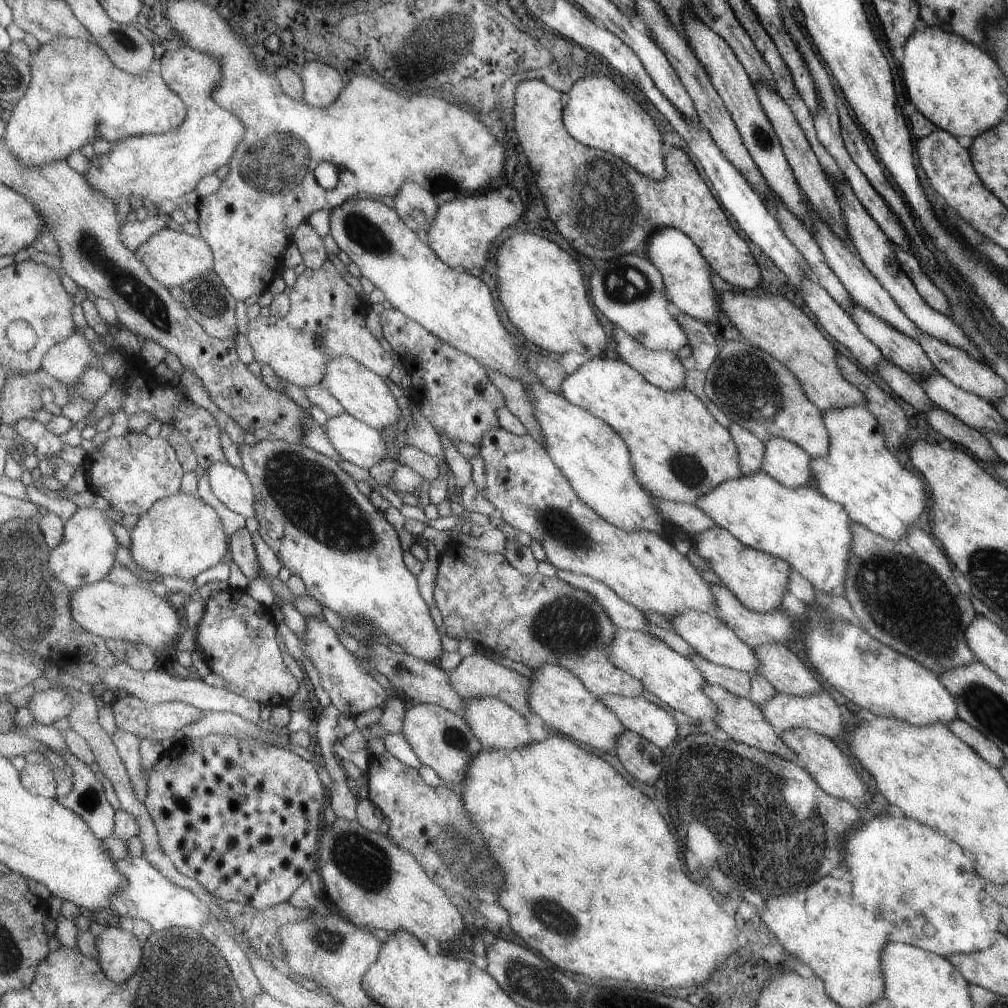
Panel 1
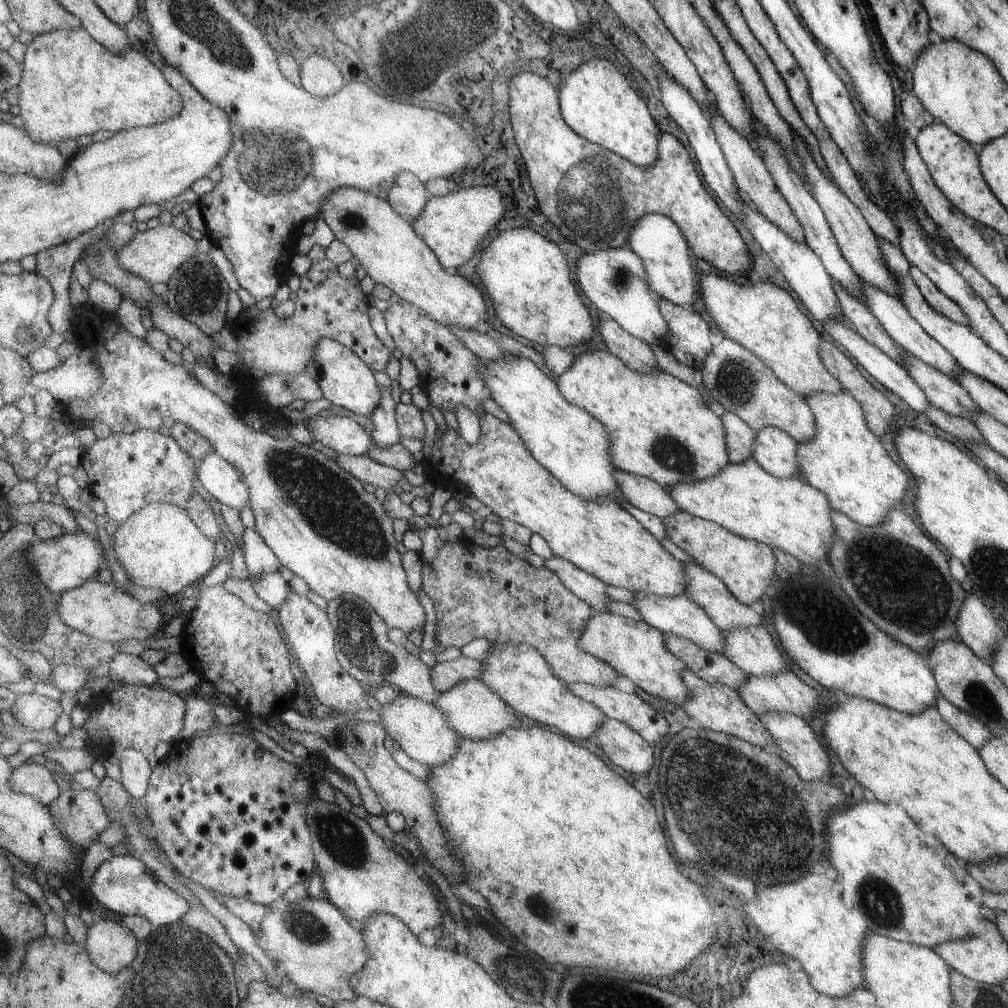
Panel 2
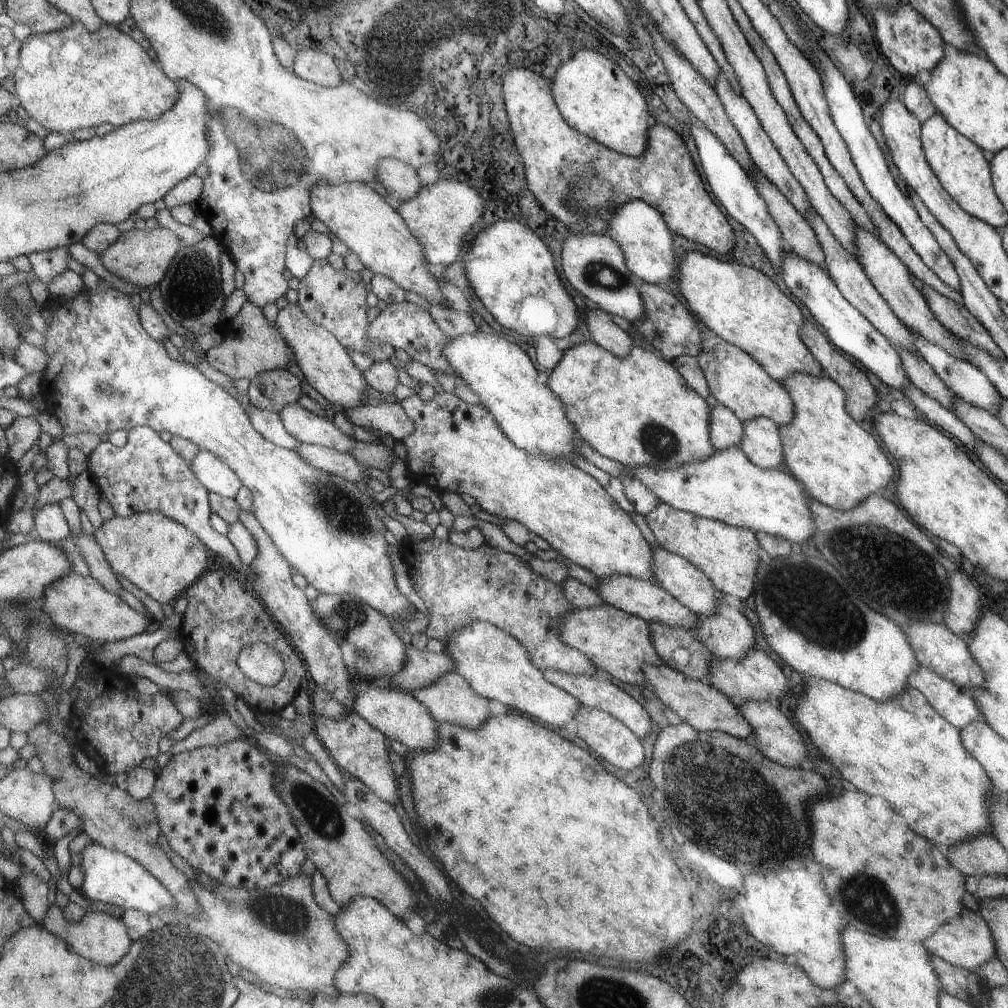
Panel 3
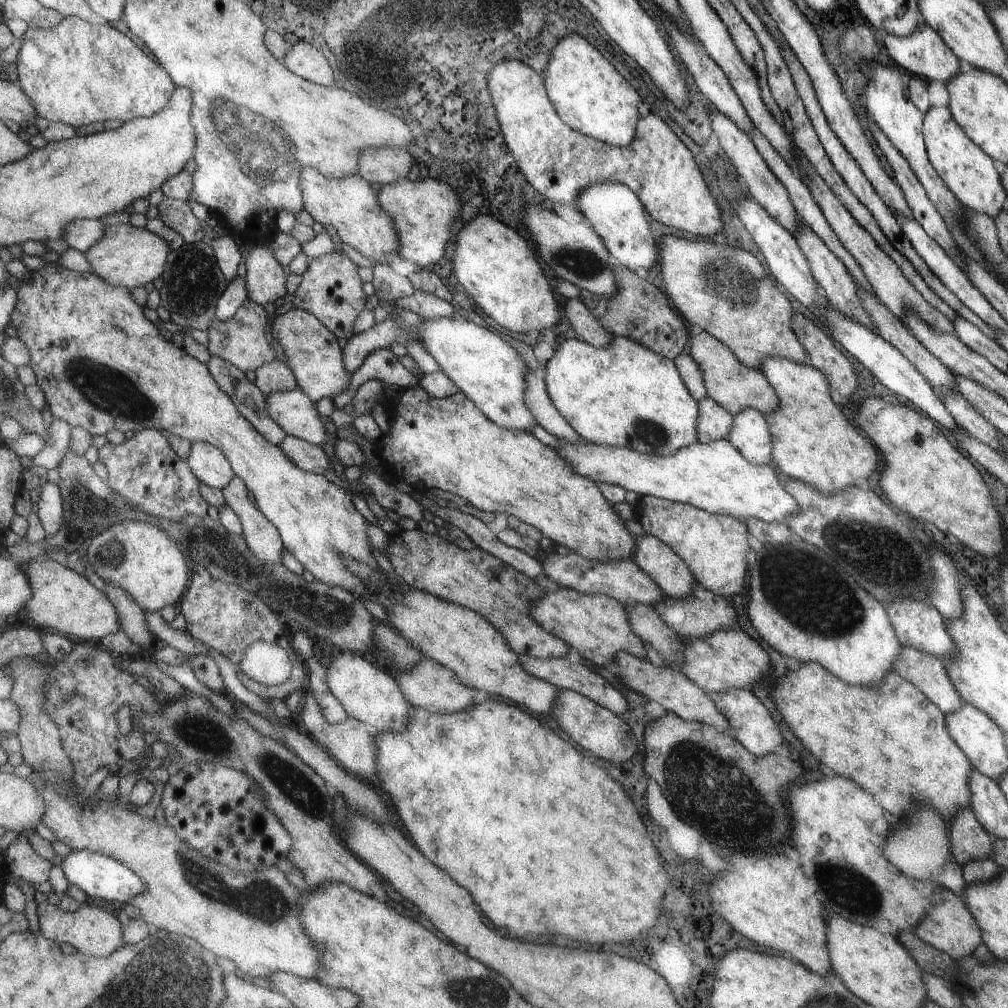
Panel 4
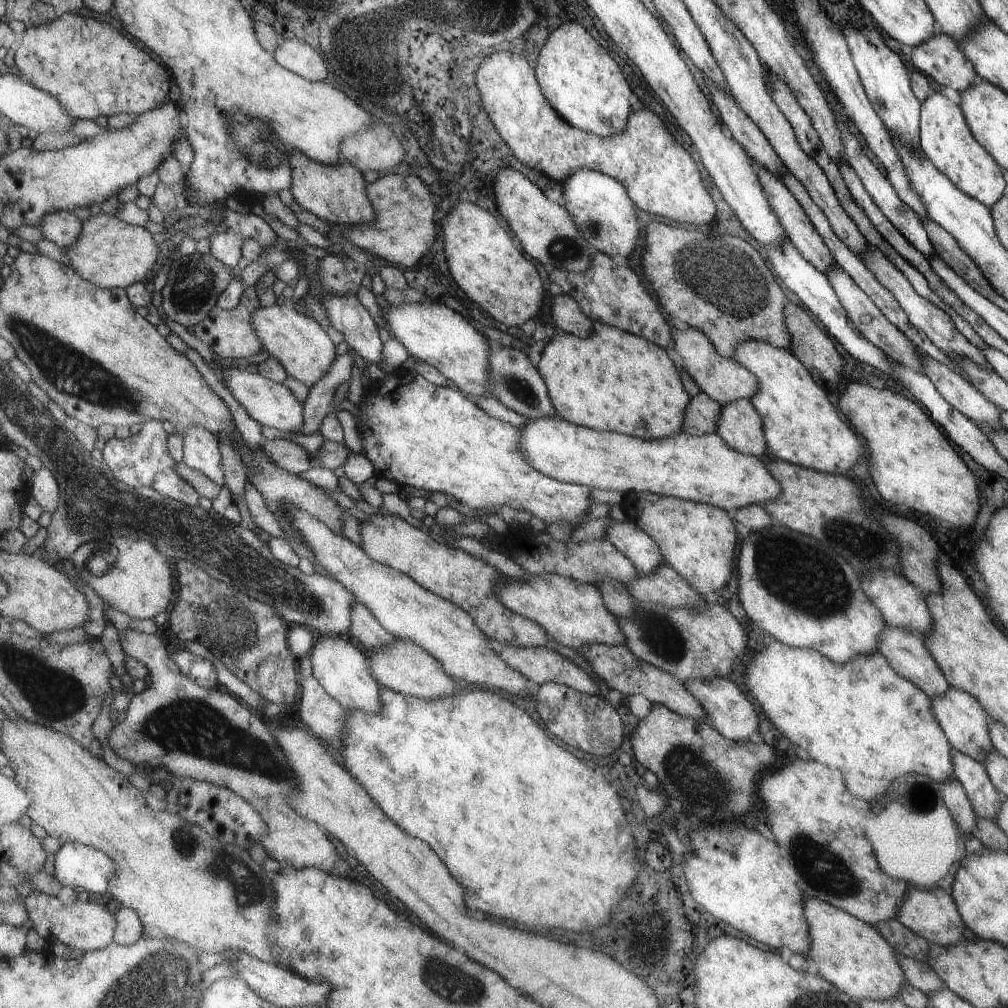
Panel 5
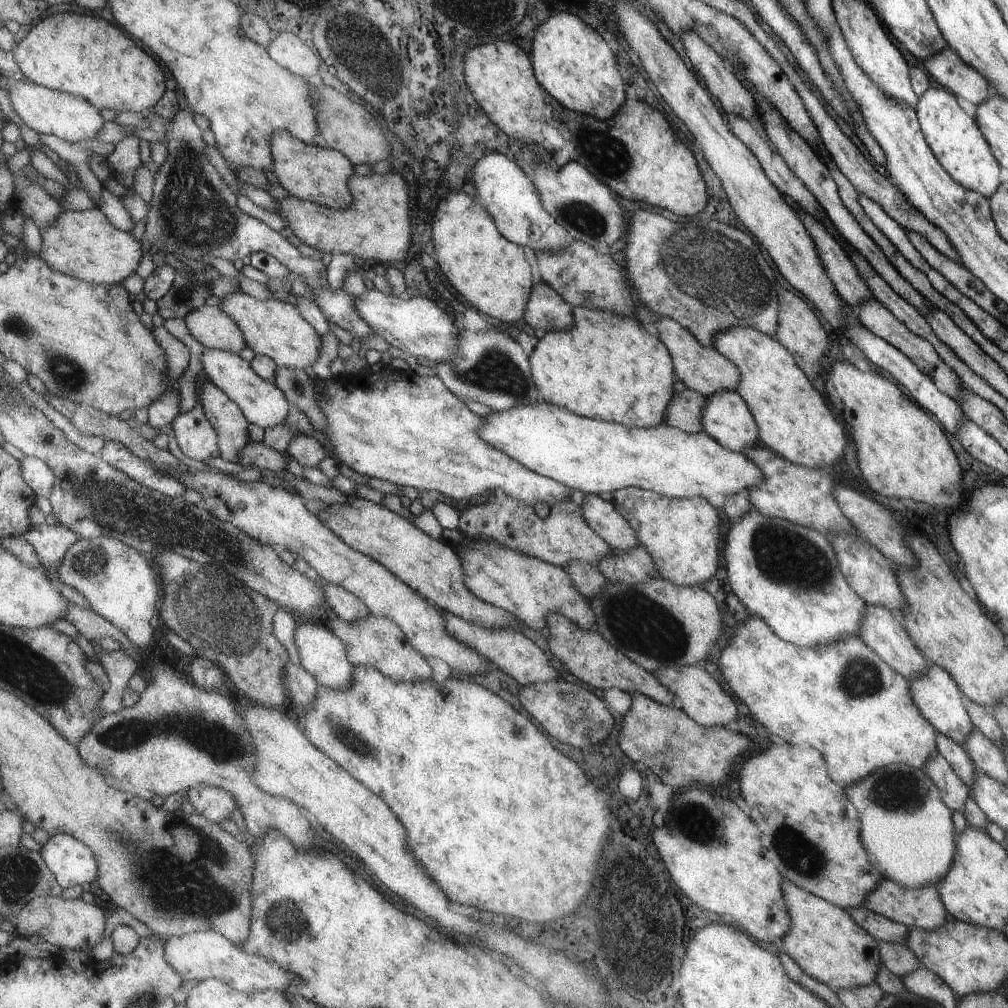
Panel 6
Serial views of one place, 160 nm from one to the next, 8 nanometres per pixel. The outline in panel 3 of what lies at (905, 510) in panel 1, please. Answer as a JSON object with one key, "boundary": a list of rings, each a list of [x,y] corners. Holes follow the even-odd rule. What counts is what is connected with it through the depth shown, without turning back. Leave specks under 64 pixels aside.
{"boundary":[[[796,372],[787,375],[781,382],[794,402],[794,418],[790,423],[779,427],[778,435],[782,444],[782,467],[809,494],[809,498],[815,499],[828,507],[847,510],[857,507],[863,499],[877,494],[879,488],[883,488],[893,478],[893,466],[879,450],[877,442],[855,424],[855,420],[849,418],[850,413],[846,411],[846,394],[843,389],[825,374],[814,377],[805,373]]]}

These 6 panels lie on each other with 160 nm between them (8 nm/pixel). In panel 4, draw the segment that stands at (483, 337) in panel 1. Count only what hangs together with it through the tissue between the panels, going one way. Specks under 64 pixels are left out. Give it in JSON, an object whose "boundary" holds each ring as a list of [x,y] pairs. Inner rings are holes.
{"boundary":[[[303,168],[302,187],[304,192],[304,210],[318,223],[333,226],[340,236],[340,240],[373,261],[376,265],[386,263],[383,256],[391,252],[401,252],[402,244],[398,237],[398,230],[394,218],[383,208],[378,193],[373,192],[373,186],[358,172],[340,179],[326,177],[318,168]]]}

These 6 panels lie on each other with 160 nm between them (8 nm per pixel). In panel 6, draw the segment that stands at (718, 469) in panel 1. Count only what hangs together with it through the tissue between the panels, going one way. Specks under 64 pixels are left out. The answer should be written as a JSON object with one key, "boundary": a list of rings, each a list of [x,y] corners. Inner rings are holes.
{"boundary":[[[573,308],[575,328],[547,332],[539,338],[528,356],[532,377],[538,394],[549,404],[559,404],[569,412],[579,416],[597,418],[597,420],[613,420],[625,426],[649,428],[663,423],[663,410],[678,390],[678,382],[674,376],[673,360],[666,345],[657,337],[645,331],[642,321],[630,316],[618,315],[601,309]]]}

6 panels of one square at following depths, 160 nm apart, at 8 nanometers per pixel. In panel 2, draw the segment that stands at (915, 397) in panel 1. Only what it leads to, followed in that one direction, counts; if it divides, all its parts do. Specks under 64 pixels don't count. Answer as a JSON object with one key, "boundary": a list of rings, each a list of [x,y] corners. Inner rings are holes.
{"boundary":[[[928,404],[925,415],[932,424],[938,426],[943,432],[948,432],[951,436],[955,436],[959,441],[973,444],[984,442],[983,435],[980,434],[978,428],[972,422],[966,421],[961,417],[949,416],[931,404]]]}

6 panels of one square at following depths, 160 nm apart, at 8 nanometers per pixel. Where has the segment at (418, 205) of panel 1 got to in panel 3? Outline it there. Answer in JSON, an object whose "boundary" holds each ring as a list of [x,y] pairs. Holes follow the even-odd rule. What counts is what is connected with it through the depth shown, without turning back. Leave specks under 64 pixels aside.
{"boundary":[[[393,157],[381,160],[376,180],[393,198],[401,202],[414,199],[423,188],[417,168],[413,168],[404,160]]]}

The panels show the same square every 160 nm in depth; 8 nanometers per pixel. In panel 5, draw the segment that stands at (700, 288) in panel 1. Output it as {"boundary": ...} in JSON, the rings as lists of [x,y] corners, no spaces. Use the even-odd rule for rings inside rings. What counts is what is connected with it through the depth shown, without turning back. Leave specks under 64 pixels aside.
{"boundary":[[[579,169],[562,182],[564,207],[573,217],[585,240],[599,253],[627,260],[637,242],[637,218],[633,202],[616,179],[589,169]]]}

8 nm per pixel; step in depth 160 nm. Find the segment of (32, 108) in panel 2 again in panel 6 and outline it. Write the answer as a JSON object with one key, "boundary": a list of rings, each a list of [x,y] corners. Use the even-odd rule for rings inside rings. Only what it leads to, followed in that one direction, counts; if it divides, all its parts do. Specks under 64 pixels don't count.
{"boundary":[[[54,13],[36,22],[29,34],[14,48],[14,53],[21,70],[31,78],[31,82],[57,88],[69,94],[79,94],[91,104],[95,104],[99,110],[113,108],[117,112],[141,112],[153,108],[167,90],[161,66],[141,46],[137,46],[131,36],[125,36],[121,28],[107,20],[87,14]]]}

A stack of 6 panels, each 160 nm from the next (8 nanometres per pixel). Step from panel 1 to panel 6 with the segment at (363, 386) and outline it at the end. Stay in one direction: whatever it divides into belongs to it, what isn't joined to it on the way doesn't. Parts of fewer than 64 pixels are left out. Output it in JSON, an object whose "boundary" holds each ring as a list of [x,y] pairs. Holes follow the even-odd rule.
{"boundary":[[[241,291],[221,298],[224,299],[220,307],[242,328],[247,344],[255,354],[270,356],[279,366],[302,370],[321,356],[320,334],[295,306],[275,298],[257,300]]]}

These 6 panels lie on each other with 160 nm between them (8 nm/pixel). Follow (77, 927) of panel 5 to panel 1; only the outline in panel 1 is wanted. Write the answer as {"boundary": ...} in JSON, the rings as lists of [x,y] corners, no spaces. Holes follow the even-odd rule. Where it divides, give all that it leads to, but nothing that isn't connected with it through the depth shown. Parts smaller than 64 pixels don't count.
{"boundary":[[[112,924],[96,938],[105,974],[115,983],[125,984],[139,970],[143,943],[134,933]]]}

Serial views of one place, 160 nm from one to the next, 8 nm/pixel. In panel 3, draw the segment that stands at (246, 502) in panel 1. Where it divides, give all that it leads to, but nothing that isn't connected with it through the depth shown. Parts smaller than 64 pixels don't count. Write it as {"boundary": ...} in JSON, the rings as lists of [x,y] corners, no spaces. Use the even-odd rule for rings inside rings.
{"boundary":[[[203,449],[191,463],[195,474],[211,493],[234,499],[244,485],[234,469],[210,450]]]}

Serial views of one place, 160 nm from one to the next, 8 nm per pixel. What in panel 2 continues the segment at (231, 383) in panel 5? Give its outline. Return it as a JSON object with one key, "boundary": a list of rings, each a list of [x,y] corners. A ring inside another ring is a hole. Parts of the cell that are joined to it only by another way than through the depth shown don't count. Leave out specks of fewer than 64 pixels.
{"boundary":[[[314,416],[308,427],[316,440],[332,448],[337,454],[368,455],[373,447],[371,434],[367,434],[367,430],[349,416]]]}

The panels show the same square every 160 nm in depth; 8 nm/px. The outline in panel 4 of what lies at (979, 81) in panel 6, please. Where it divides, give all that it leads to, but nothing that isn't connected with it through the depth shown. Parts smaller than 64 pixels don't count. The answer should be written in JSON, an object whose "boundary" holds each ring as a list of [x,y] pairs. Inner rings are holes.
{"boundary":[[[921,22],[910,35],[898,37],[889,33],[883,34],[883,50],[898,67],[909,72],[909,76],[921,77],[927,82],[939,80],[945,84],[958,74],[958,57],[951,52],[945,41],[927,24]]]}

